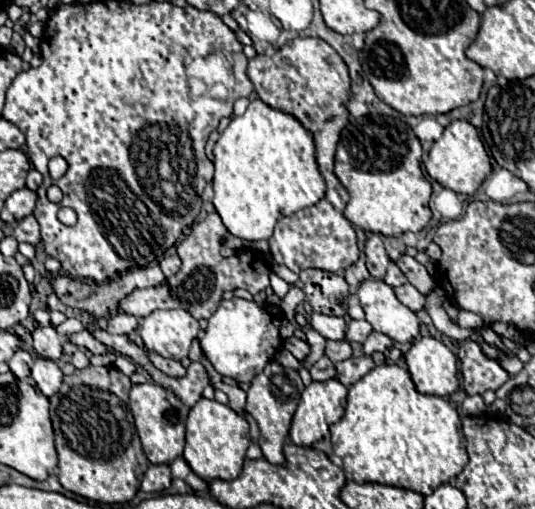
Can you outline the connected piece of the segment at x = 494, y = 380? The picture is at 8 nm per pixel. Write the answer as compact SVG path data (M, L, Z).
M474 340L458 342L458 360L462 386L468 396L484 394L486 390L498 390L510 378L500 362L496 358L488 358Z

